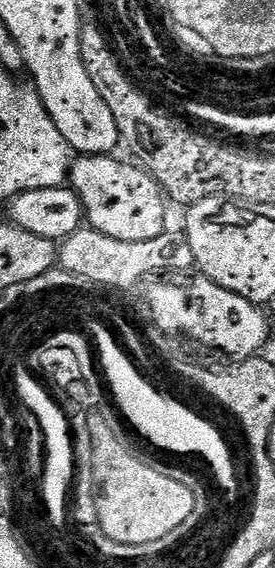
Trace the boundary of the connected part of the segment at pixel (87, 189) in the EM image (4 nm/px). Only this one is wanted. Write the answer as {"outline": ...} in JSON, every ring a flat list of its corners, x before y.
{"outline":[[84,155,71,162,68,183,80,197,85,222,93,230,104,233,108,237,116,237,116,241,152,241,167,230,168,199,149,171,133,162,130,163,121,163,114,155]]}

